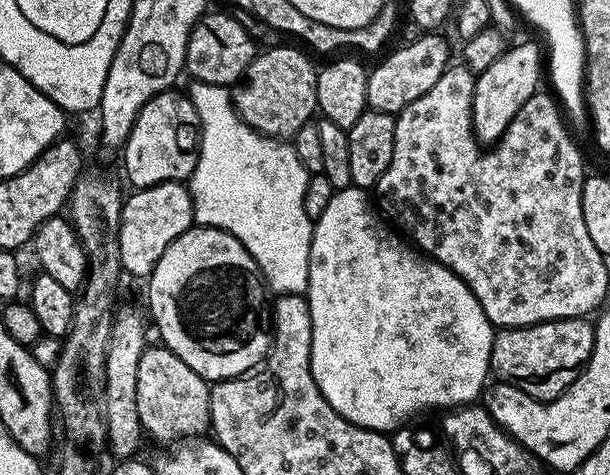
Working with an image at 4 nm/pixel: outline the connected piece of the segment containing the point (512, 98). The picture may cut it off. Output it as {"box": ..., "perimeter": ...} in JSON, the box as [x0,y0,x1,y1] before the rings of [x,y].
{"box":[472,42,540,144],"perimeter":[[[520,42],[517,46],[510,47],[505,54],[498,55],[496,59],[493,57],[488,67],[475,75],[475,79],[476,87],[472,93],[472,131],[477,142],[495,144],[504,135],[506,128],[510,128],[510,120],[514,120],[522,104],[526,104],[526,100],[538,93],[539,86],[536,85],[540,82],[540,50],[532,42]]]}

